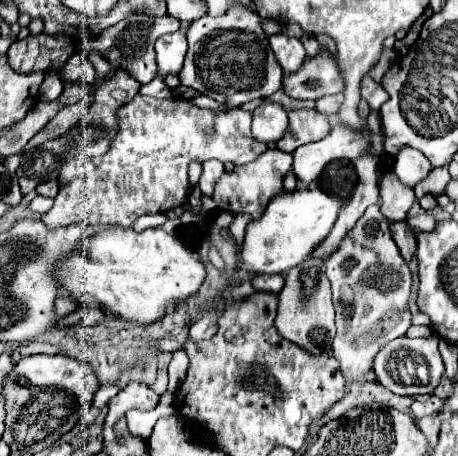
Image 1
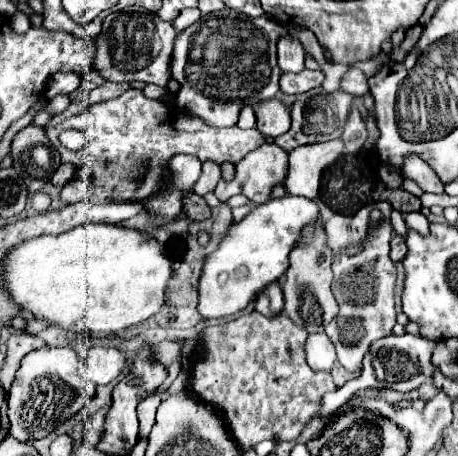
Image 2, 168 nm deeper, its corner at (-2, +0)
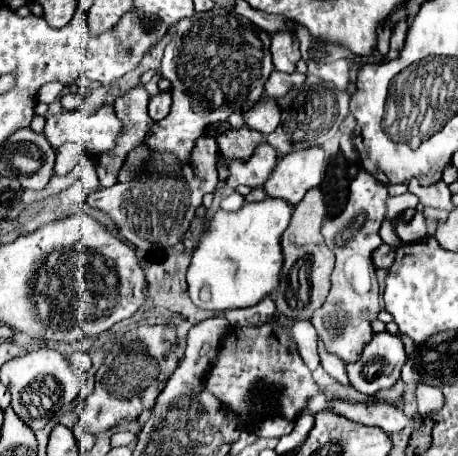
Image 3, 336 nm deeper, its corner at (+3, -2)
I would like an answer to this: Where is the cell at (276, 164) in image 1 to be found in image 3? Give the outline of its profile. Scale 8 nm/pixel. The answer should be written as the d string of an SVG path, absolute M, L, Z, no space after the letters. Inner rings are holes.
M262 142L256 146L256 150L248 162L236 162L236 160L228 162L230 176L228 176L226 184L230 188L236 188L240 184L246 184L250 188L258 188L268 180L276 162L278 162L276 150L268 142Z

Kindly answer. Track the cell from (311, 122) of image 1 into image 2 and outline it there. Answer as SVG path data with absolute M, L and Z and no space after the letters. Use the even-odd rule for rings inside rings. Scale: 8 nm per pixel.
M333 92L329 96L319 96L319 94L313 96L311 94L307 98L297 98L295 104L291 106L291 118L293 118L291 130L287 134L275 138L275 144L281 146L283 150L291 152L293 148L303 146L303 144L315 144L315 142L337 138L341 134L341 126L347 120L353 100L355 100L355 96L351 96L347 92Z

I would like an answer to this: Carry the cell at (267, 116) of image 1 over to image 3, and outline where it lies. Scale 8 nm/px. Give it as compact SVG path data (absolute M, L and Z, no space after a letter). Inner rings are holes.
M262 96L254 108L244 112L244 124L256 132L270 134L280 124L280 108L276 100Z

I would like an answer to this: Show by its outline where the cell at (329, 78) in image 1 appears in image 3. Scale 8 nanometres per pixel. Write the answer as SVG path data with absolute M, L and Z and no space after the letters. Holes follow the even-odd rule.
M274 70L270 74L270 78L266 80L266 96L270 98L282 98L284 94L288 94L288 90L292 90L294 86L302 84L306 80L304 74L300 72L292 72L292 74L284 74L284 72L278 72Z

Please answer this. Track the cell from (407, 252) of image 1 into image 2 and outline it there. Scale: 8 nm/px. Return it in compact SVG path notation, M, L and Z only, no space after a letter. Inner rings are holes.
M393 236L393 240L391 240L391 260L395 260L395 262L401 262L405 254L407 254L405 236Z

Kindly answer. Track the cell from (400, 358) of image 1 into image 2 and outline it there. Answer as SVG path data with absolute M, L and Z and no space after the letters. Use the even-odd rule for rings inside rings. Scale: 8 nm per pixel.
M391 334L387 338L377 340L375 344L371 344L367 356L363 358L361 376L349 380L343 388L337 388L335 392L327 392L319 414L321 416L333 414L345 402L349 402L359 390L365 390L365 388L391 388L391 390L399 390L399 392L417 390L423 382L433 378L435 366L431 364L431 352L435 350L435 344L437 344L437 340L427 340L427 338L411 336L411 334L403 334L403 336Z

